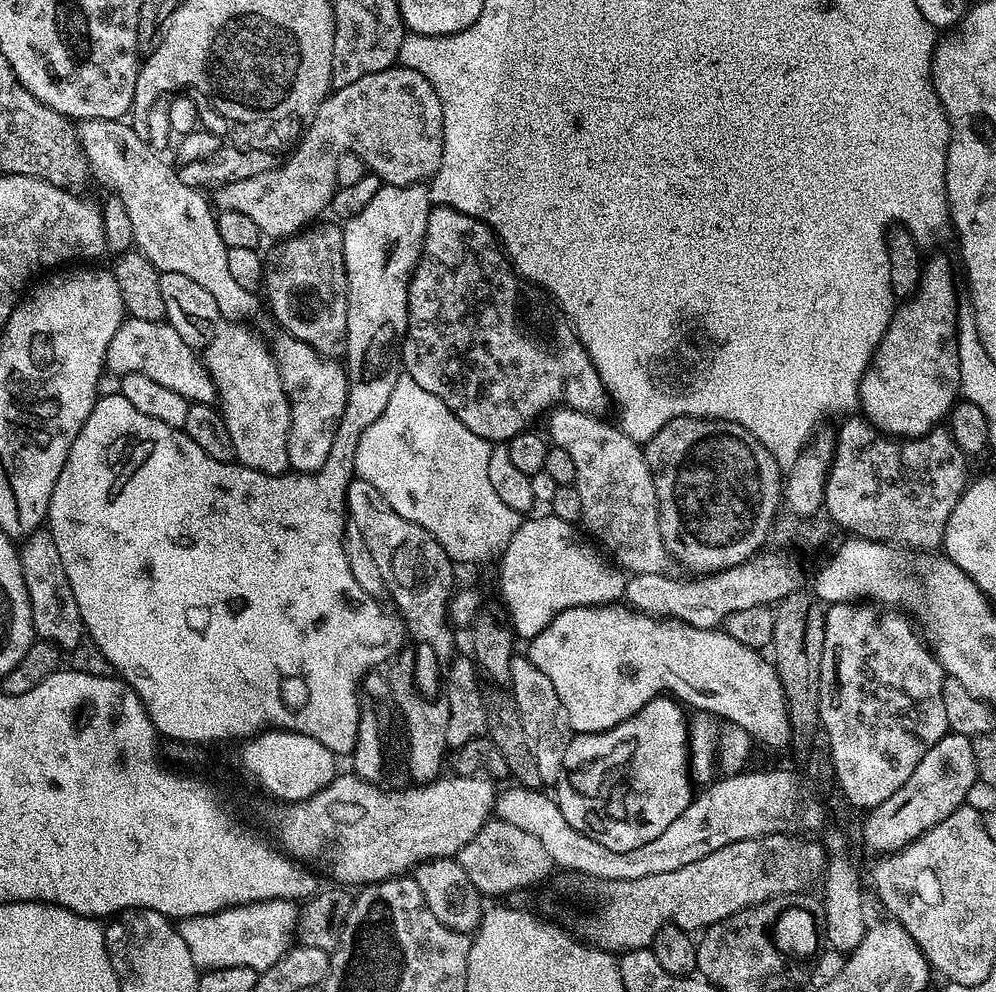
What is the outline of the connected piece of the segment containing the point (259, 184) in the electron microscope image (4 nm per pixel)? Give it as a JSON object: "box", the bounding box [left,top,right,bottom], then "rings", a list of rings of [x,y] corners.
{"box":[214,66,443,238],"rings":[[[403,66],[378,70],[378,74],[366,74],[366,78],[350,82],[350,86],[335,89],[321,102],[314,118],[308,121],[304,135],[292,149],[291,156],[262,174],[248,175],[241,180],[231,180],[228,184],[219,185],[214,192],[214,204],[219,211],[236,210],[246,214],[265,237],[289,238],[311,225],[315,221],[312,219],[329,207],[337,190],[338,158],[343,152],[353,152],[362,157],[365,165],[384,184],[393,184],[395,187],[424,184],[431,181],[442,162],[443,133],[442,102],[425,76],[418,74],[418,70]]]}

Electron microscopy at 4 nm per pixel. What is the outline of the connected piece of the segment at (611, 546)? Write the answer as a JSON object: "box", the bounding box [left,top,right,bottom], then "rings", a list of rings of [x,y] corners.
{"box":[546,406,670,573],"rings":[[[557,406],[546,416],[547,439],[555,447],[566,450],[574,461],[574,486],[582,497],[580,519],[583,527],[588,527],[587,535],[597,536],[608,547],[607,555],[625,573],[663,573],[670,564],[670,557],[660,533],[658,498],[644,449],[615,423],[607,424],[600,419],[604,418],[567,406]]]}

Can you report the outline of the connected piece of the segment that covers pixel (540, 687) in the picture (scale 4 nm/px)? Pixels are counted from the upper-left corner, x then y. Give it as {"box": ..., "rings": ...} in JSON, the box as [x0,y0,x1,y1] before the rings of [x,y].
{"box":[510,654,574,786],"rings":[[[516,654],[512,658],[512,683],[510,695],[516,701],[516,709],[522,718],[522,730],[526,734],[528,752],[534,754],[532,763],[538,770],[541,785],[555,786],[560,781],[562,762],[566,758],[566,746],[574,735],[566,710],[554,691],[550,678],[530,662],[527,655]]]}

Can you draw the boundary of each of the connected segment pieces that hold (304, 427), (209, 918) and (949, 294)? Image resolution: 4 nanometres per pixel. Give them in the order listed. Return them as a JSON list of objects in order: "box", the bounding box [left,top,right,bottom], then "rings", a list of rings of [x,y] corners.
[{"box":[270,334,348,472],"rings":[[[280,334],[276,341],[271,341],[270,351],[280,367],[284,393],[288,396],[288,405],[292,411],[292,425],[288,435],[289,469],[294,472],[317,472],[326,466],[332,434],[344,416],[348,392],[345,365],[339,359],[316,352],[308,340],[299,340],[287,334]]]},{"box":[178,900,297,973],"rings":[[[259,900],[253,904],[239,904],[233,908],[224,908],[214,914],[192,916],[188,920],[179,921],[178,927],[197,969],[250,966],[250,970],[261,973],[274,966],[274,962],[278,962],[288,953],[289,948],[293,947],[297,915],[297,905],[291,900]]]},{"box":[859,256,960,438],"rings":[[[932,256],[923,261],[920,283],[915,292],[895,309],[882,342],[872,356],[872,362],[860,383],[859,411],[865,420],[893,438],[925,436],[947,417],[960,396],[960,359],[956,341],[956,280],[952,277],[952,264],[944,256]]]}]

